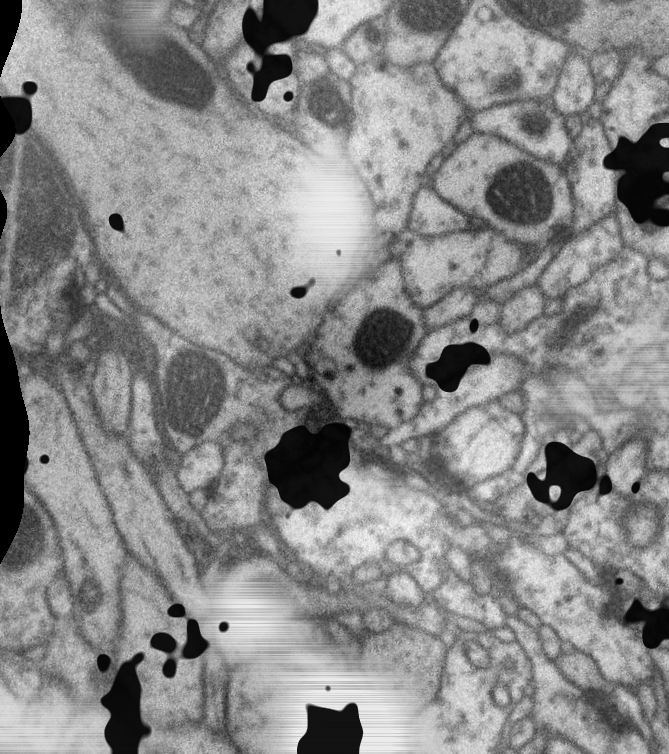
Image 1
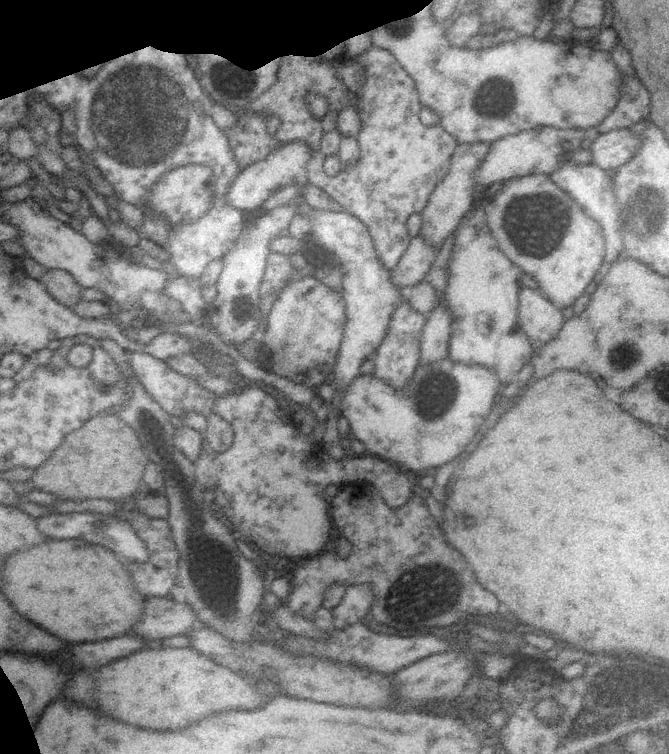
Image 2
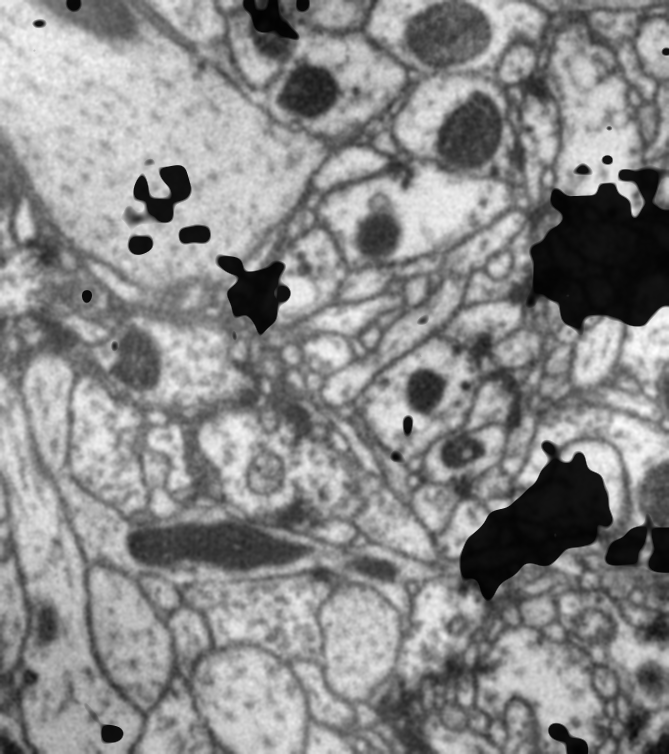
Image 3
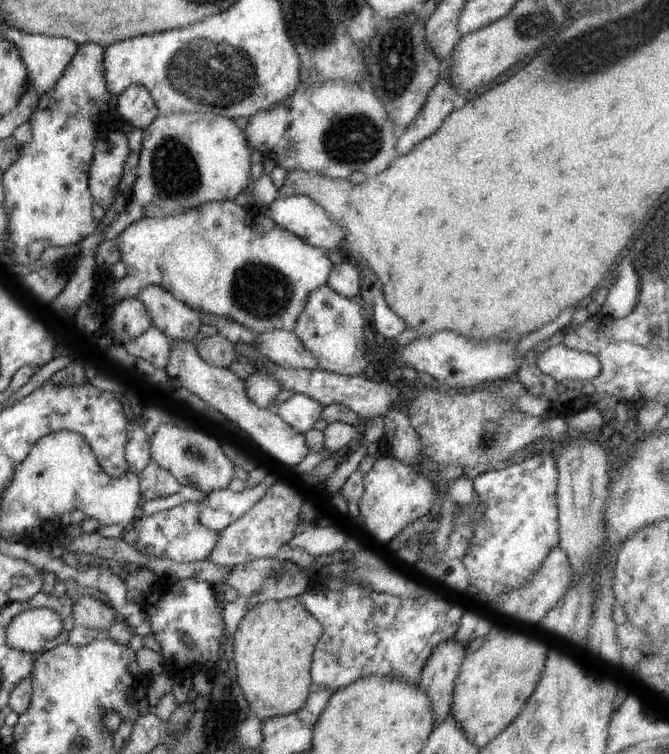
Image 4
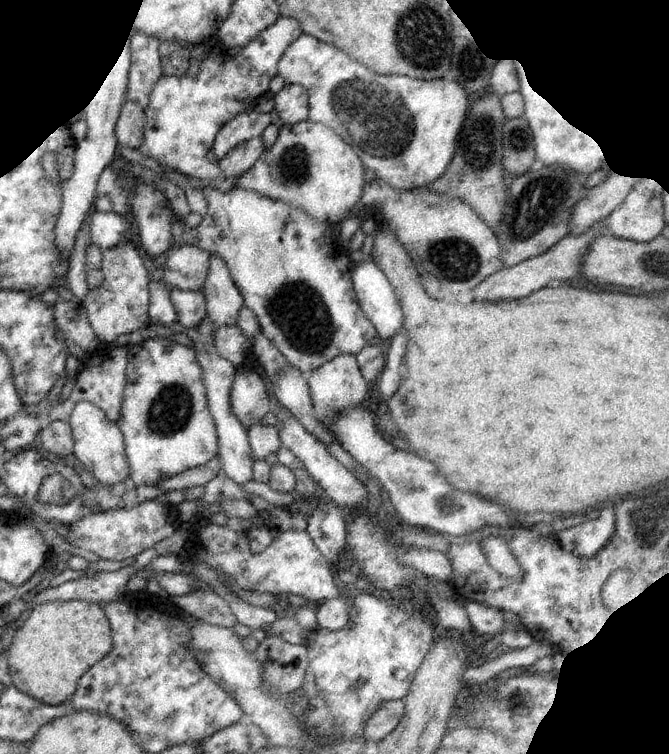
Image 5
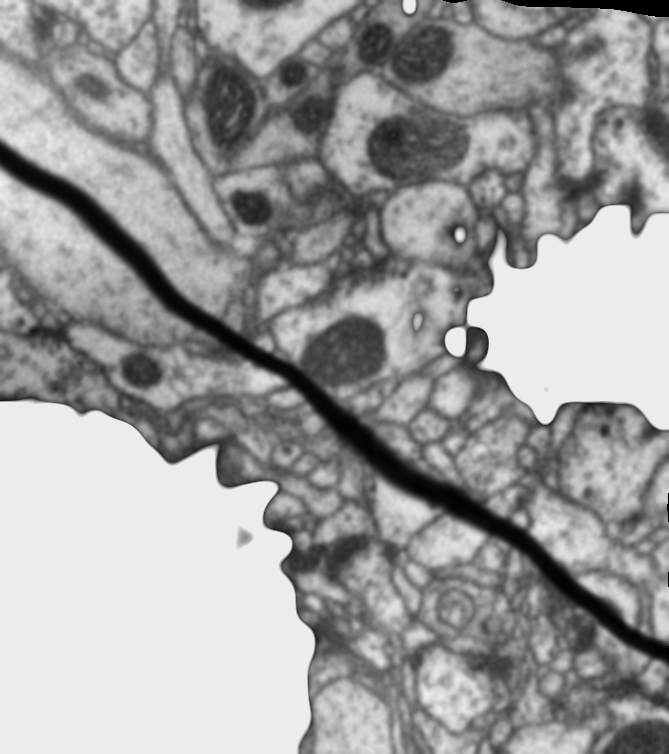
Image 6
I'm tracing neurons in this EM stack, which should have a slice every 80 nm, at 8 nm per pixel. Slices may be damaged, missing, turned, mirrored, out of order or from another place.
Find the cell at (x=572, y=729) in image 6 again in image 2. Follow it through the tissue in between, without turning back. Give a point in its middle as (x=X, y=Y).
(x=22, y=316)

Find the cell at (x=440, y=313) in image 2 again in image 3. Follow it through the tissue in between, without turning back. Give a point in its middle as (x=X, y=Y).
(x=368, y=283)

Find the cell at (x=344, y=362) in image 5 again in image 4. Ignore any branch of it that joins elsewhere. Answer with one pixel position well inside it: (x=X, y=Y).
(x=331, y=327)

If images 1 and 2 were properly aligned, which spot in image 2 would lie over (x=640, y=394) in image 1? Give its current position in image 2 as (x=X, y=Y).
(x=311, y=160)

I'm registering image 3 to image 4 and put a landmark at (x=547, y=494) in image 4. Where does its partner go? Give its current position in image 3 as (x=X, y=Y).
(x=79, y=424)

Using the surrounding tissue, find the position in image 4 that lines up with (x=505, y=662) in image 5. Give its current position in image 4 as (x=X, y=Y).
(x=628, y=448)

